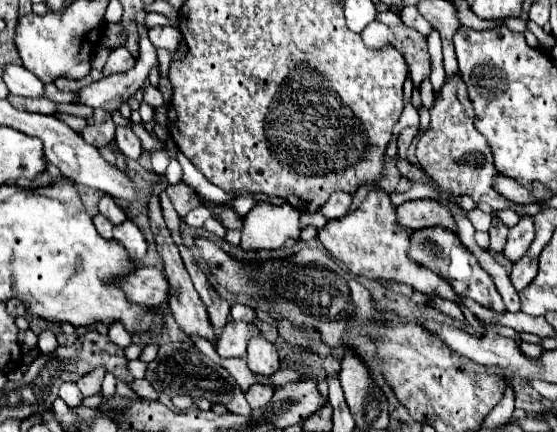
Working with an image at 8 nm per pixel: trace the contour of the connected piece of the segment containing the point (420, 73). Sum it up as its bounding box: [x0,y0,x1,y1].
[360,21,430,89]

